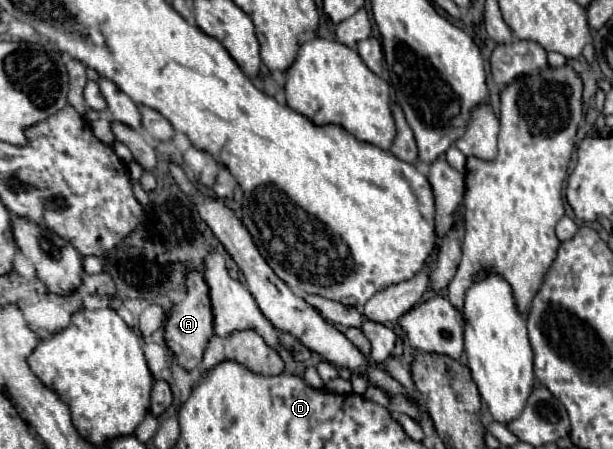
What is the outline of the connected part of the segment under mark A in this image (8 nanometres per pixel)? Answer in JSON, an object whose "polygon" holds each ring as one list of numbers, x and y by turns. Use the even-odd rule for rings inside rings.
{"polygon":[[188,271,184,279,186,295,180,303,172,305,168,311,168,321,164,327,164,339,168,349,174,353,176,363,182,365,186,371,196,369,196,365,202,361,202,351,206,349,206,339,214,335,212,319,210,319,210,295,206,295,206,281,202,279,202,273]]}

